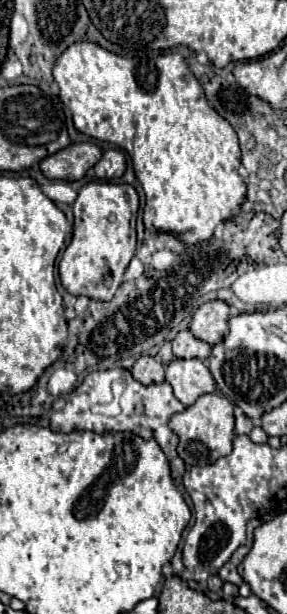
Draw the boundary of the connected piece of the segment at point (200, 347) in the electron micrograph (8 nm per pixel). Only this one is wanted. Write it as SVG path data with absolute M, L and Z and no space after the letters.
M181 330L173 340L173 356L175 358L199 358L207 360L211 346L199 338L195 338L189 330Z

